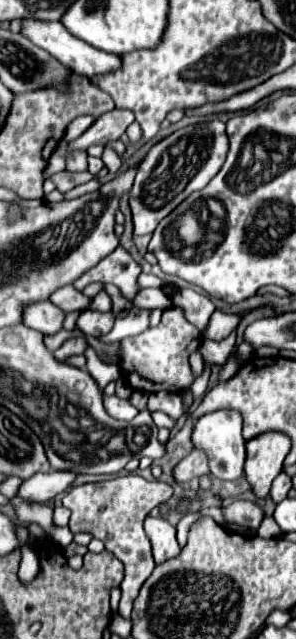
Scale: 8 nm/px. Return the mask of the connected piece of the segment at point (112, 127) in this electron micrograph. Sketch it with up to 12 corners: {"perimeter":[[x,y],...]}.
{"perimeter":[[115,108],[99,116],[75,142],[87,150],[119,140],[133,120],[131,110]]}

